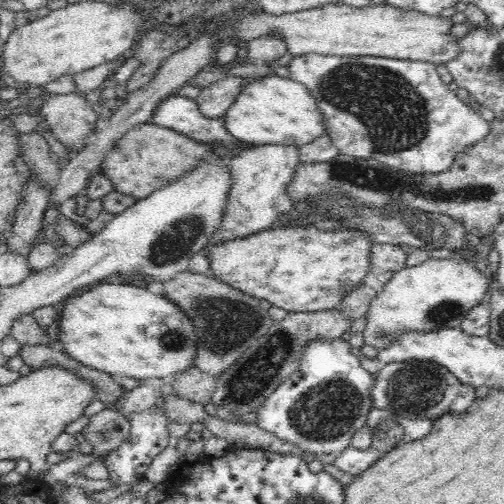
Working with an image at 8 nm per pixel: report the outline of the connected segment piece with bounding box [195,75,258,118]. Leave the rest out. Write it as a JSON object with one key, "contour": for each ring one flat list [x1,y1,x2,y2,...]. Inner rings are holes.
{"contour":[[226,76,212,83,209,87,204,87,195,102,207,118,225,118,228,110,237,100,236,96,242,92,242,88,246,88,254,80,258,80,258,78]]}

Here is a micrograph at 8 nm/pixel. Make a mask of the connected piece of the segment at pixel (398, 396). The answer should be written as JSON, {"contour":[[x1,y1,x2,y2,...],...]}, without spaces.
{"contour":[[408,359,401,363,383,364,374,378,371,388,373,407,388,409,395,416,409,418,434,420,440,417,448,412,462,386,447,368,428,360]]}

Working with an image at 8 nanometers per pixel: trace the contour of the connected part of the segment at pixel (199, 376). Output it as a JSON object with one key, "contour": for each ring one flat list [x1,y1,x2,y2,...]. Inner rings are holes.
{"contour":[[194,366,171,379,173,394,182,398,208,404,216,390,216,378]]}

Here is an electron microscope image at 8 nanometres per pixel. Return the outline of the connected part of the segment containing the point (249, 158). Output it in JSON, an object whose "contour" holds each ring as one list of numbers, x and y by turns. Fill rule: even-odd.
{"contour":[[280,144,258,145,242,150,228,160,228,165,232,173,232,183,228,191,227,205,220,226,208,240,204,250,265,232,293,206,293,200,286,193,286,188,292,183,300,165,298,147]]}

